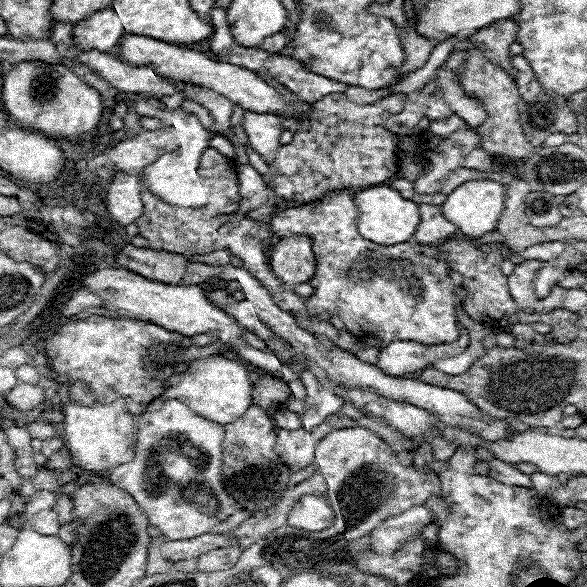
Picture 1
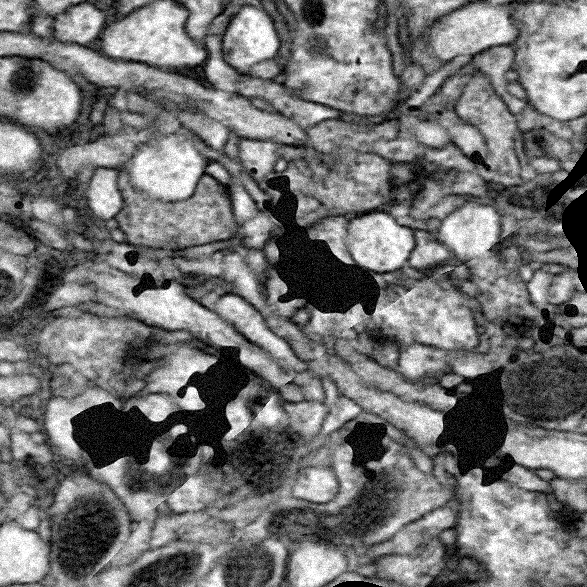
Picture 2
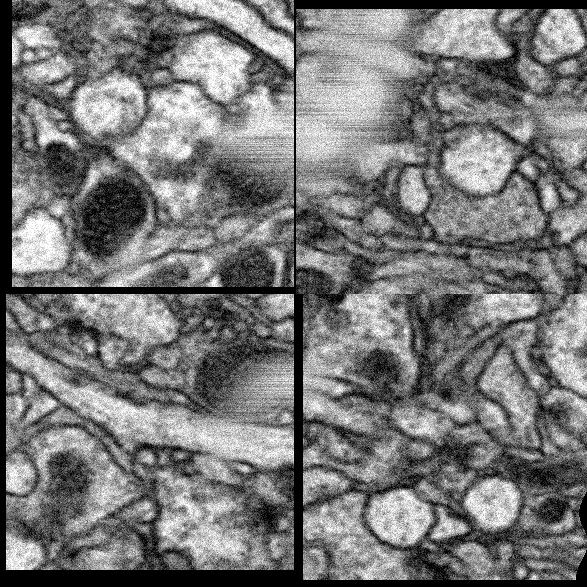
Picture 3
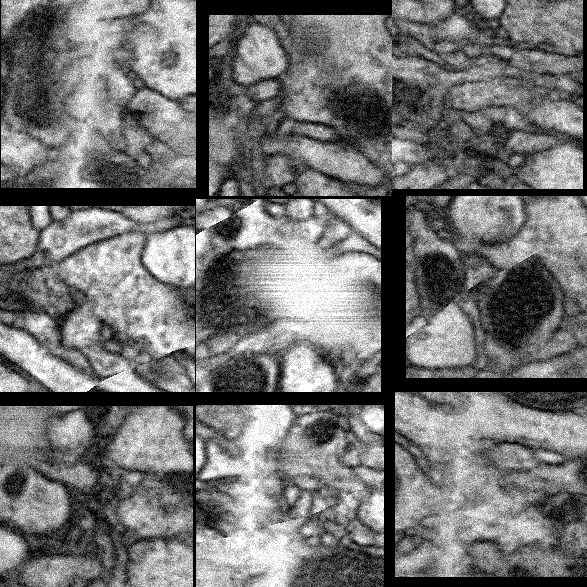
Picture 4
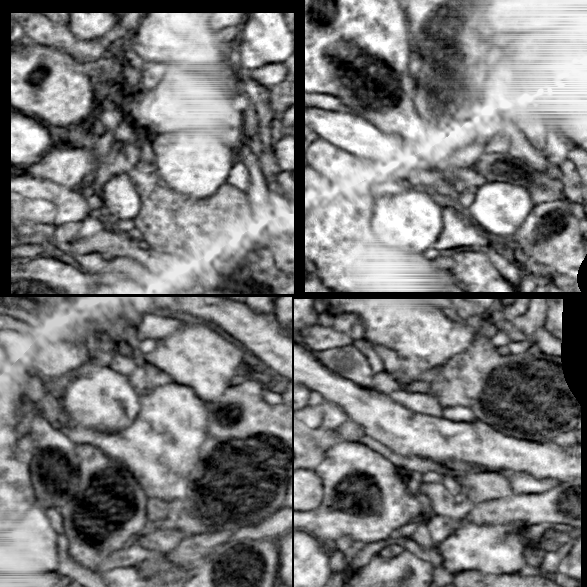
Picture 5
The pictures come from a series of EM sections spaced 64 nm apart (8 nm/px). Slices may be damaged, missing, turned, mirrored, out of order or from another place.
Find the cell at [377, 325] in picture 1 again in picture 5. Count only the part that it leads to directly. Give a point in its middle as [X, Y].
[339, 241]

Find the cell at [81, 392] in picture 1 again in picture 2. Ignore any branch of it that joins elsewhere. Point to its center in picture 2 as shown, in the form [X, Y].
[65, 383]

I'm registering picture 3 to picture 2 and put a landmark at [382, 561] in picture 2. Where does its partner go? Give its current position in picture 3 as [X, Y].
[81, 555]

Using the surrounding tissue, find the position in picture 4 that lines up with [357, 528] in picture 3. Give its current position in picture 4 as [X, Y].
[135, 269]

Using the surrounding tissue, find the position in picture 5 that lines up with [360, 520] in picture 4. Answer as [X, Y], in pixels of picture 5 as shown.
[547, 330]

